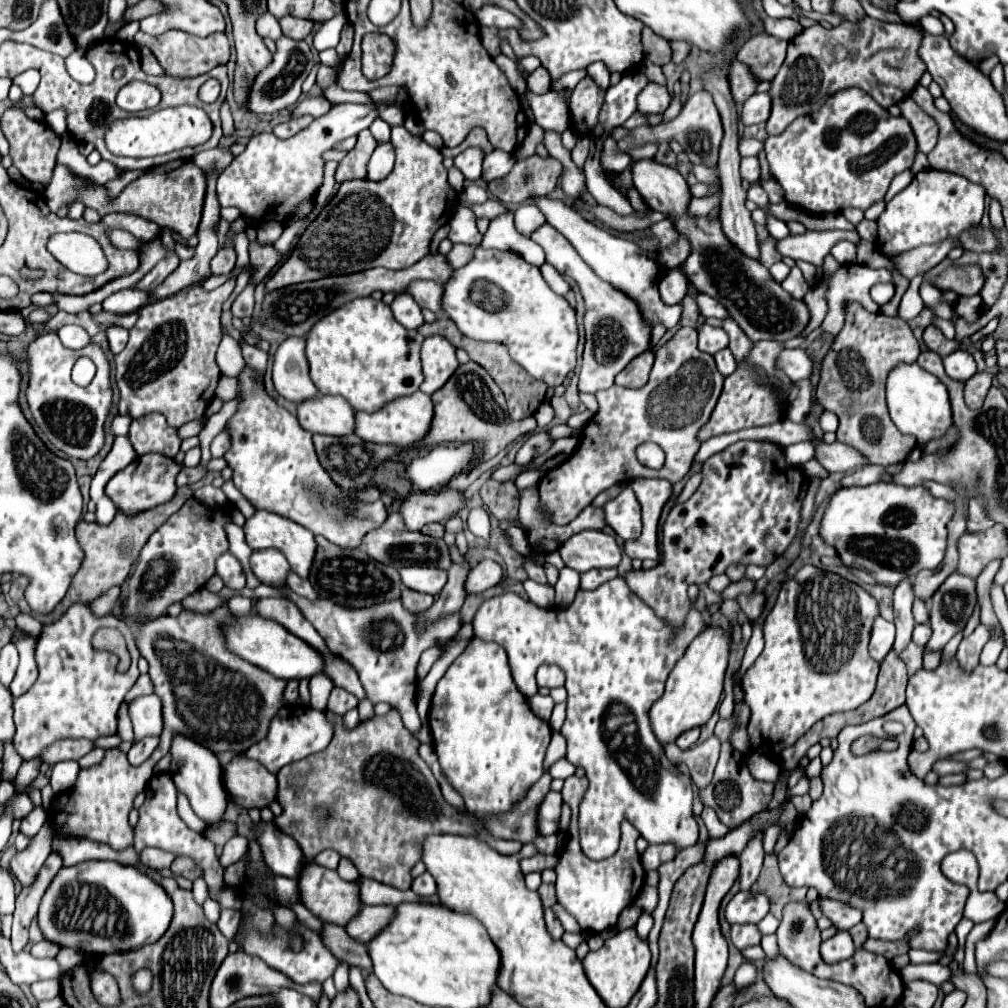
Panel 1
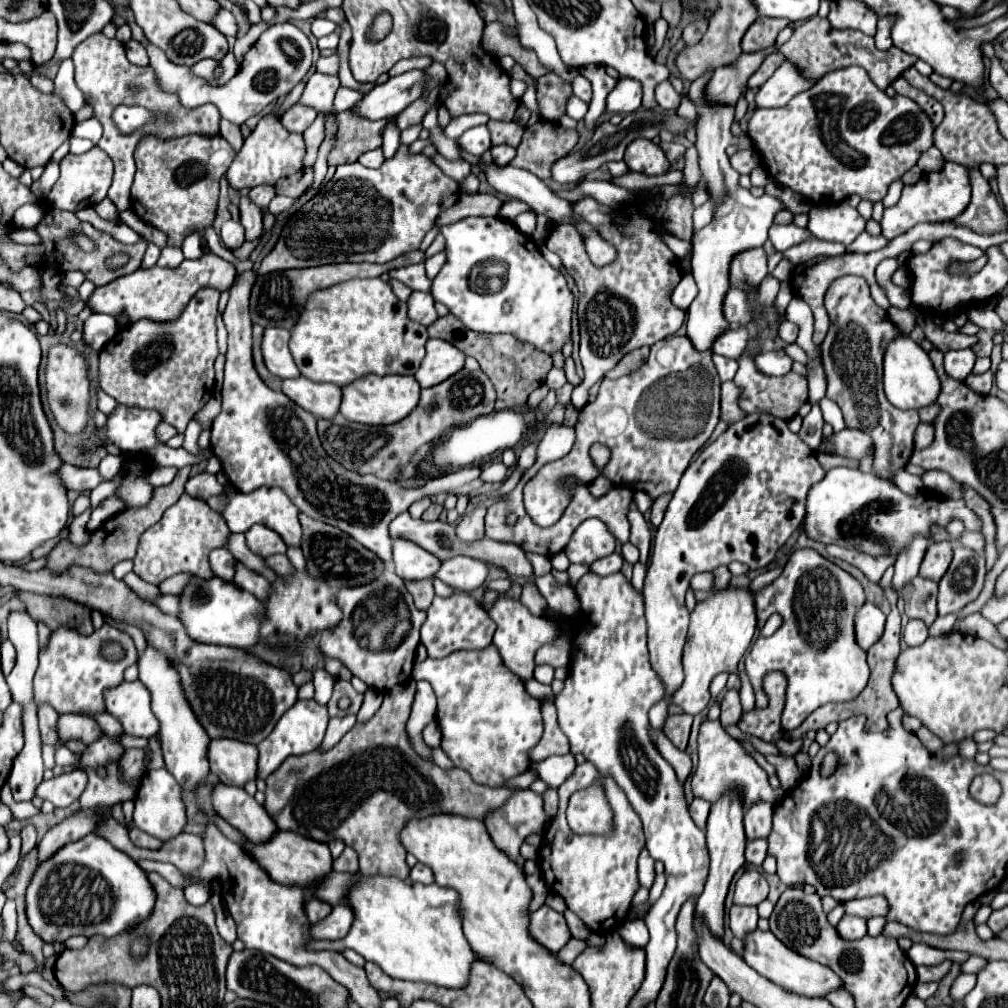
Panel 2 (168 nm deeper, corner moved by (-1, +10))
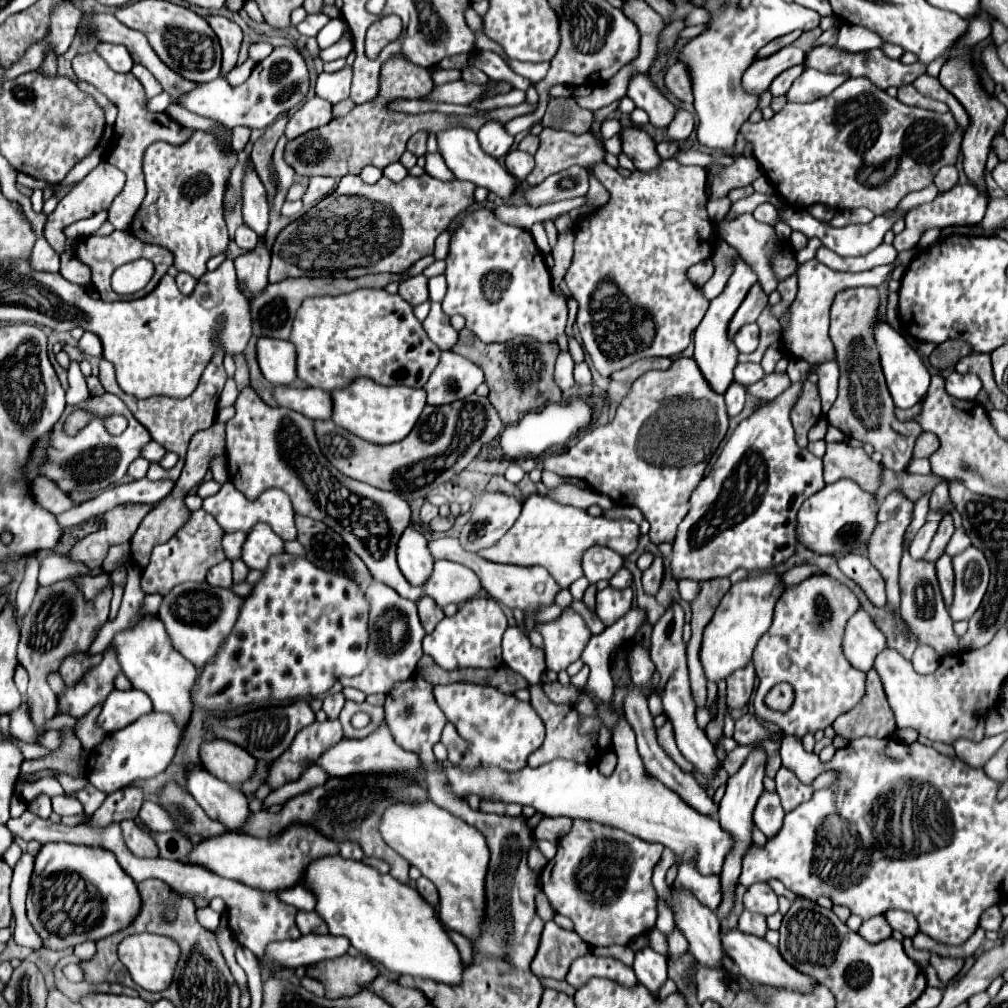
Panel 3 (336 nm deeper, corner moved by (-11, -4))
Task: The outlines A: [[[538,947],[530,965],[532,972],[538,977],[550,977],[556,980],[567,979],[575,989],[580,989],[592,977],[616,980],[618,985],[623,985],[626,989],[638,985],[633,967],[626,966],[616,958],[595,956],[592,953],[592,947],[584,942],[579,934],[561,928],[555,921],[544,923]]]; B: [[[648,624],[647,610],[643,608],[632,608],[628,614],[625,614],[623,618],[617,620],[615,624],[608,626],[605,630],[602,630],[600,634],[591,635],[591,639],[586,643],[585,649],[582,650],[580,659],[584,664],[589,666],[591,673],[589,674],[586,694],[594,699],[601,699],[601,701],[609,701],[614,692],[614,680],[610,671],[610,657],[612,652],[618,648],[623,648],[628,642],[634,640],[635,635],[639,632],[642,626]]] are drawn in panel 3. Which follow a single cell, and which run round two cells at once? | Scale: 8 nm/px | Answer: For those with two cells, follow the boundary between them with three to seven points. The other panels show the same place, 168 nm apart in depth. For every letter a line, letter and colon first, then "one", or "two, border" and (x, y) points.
A: two, border (591, 953), (577, 957), (568, 968), (566, 978)
B: one

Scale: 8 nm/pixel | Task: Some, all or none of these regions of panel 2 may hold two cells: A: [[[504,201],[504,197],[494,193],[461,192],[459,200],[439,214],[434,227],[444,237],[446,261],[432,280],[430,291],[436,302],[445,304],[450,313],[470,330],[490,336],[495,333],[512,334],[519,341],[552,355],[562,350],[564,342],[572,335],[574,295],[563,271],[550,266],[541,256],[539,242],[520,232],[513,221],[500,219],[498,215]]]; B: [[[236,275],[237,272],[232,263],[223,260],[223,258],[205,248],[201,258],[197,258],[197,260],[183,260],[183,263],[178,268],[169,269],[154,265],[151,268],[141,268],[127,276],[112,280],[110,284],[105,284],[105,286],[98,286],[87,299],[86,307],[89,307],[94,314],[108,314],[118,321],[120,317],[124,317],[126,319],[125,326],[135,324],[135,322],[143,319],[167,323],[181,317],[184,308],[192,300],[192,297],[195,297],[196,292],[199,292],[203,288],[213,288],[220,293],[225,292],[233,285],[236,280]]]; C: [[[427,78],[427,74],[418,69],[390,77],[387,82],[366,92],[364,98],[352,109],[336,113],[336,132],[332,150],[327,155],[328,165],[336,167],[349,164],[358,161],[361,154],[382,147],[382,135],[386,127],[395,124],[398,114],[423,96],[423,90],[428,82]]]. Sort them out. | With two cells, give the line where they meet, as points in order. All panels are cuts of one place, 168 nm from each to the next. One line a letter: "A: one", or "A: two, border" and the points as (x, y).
A: two, border (497, 216), (469, 215), (457, 221), (446, 223), (439, 230)
B: one
C: two, border (351, 109), (364, 117), (374, 120), (382, 117), (395, 117)

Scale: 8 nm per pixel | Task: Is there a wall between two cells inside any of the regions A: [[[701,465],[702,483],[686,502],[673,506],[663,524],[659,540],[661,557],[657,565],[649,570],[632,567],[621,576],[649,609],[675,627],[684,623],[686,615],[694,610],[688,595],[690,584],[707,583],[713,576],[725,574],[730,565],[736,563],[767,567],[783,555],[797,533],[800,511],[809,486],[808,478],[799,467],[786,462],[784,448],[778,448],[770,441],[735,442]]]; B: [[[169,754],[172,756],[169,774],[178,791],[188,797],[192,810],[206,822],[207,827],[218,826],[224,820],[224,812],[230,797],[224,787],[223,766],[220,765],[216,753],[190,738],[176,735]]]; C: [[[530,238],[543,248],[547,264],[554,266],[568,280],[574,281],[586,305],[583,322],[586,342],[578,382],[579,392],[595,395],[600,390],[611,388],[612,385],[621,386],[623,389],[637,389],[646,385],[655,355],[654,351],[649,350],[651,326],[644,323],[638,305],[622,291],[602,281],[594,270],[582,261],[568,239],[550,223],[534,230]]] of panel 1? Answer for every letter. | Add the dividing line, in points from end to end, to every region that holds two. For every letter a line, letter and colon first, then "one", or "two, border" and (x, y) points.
A: one
B: one
C: two, border (648, 350), (642, 351), (637, 355), (615, 377), (615, 384)

